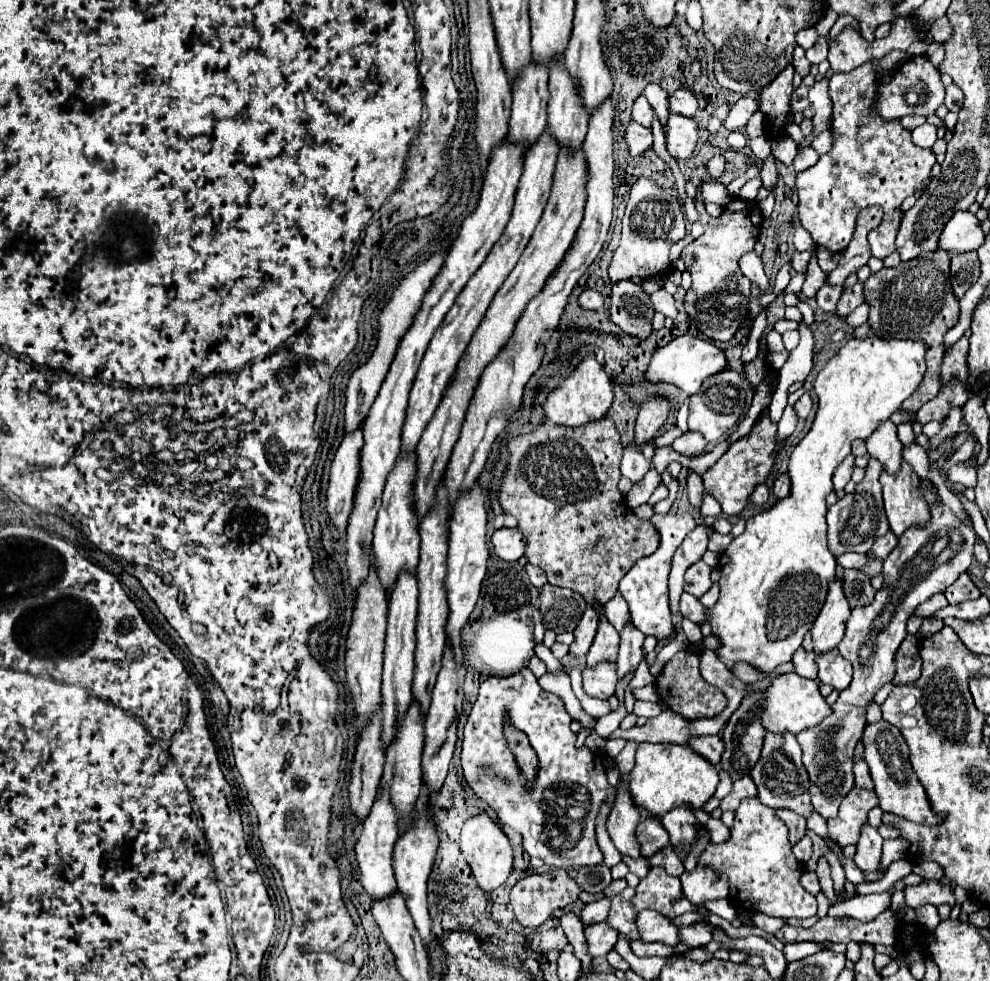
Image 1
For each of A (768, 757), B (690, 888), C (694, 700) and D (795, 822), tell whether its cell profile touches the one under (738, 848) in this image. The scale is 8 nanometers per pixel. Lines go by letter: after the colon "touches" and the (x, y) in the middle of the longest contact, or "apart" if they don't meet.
A: touches (764, 804)
B: touches (719, 872)
C: apart
D: touches (785, 826)

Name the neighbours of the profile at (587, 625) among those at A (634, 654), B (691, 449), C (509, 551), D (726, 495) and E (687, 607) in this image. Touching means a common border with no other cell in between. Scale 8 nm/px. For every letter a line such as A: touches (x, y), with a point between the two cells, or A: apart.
A: apart
B: apart
C: apart
D: apart
E: apart

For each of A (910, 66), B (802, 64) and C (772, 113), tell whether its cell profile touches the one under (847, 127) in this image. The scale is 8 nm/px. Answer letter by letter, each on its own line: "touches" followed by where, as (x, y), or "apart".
A: touches (876, 108)
B: apart
C: apart

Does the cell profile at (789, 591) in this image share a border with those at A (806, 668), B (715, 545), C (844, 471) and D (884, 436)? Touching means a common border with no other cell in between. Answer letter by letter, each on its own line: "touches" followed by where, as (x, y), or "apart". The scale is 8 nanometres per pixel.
A: touches (794, 652)
B: touches (727, 545)
C: touches (835, 469)
D: touches (877, 427)

